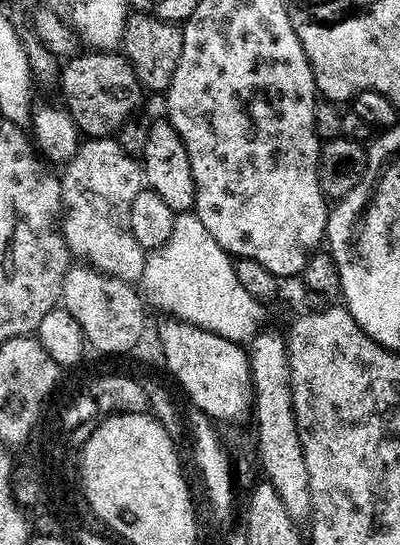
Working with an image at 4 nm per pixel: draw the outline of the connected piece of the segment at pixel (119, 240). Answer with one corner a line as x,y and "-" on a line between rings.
89,138
78,147
77,152
69,163
64,165
60,173
61,207
63,215
59,221
61,234
65,238
65,245
74,257
85,256
84,263
88,267
96,268
107,276
125,274
132,262
133,256
140,257
143,250
139,242
129,232
129,211
131,202
135,202
135,194
143,191
143,168
137,164
132,155
120,148
113,138

